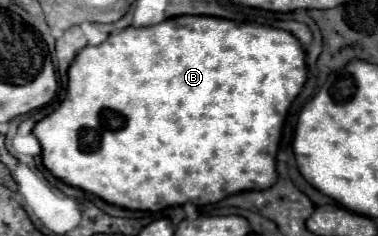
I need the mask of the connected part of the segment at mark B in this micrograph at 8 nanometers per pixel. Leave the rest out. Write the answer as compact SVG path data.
M175 16L149 28L129 26L125 30L109 34L109 38L99 46L85 46L69 66L69 84L67 84L69 102L61 102L55 112L39 120L33 128L33 134L43 150L41 152L43 166L55 178L63 180L69 186L91 192L109 204L129 210L149 210L149 212L159 212L169 206L181 206L185 202L191 202L195 206L205 206L219 202L225 196L241 190L265 190L275 184L277 180L275 156L279 149L277 142L281 136L281 124L291 100L303 88L305 78L307 78L305 52L299 40L285 30L265 28L265 26L257 28L253 24L235 24L231 20L221 20L211 16Z

